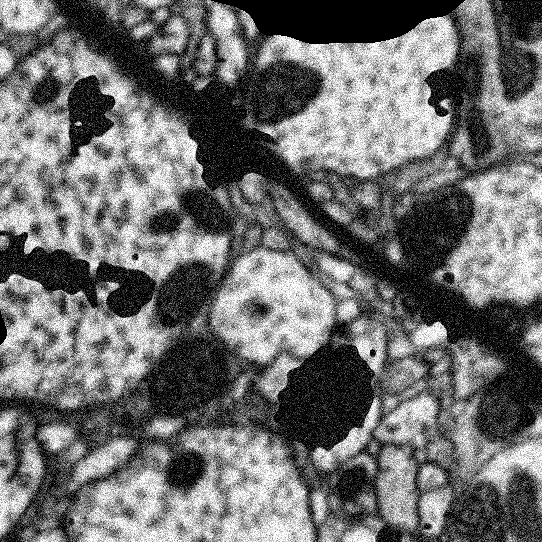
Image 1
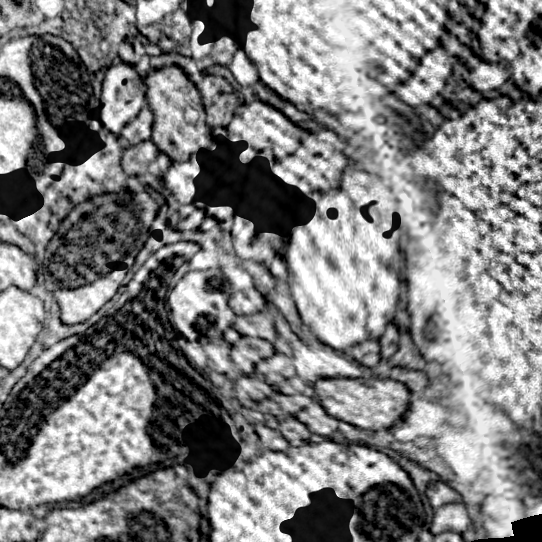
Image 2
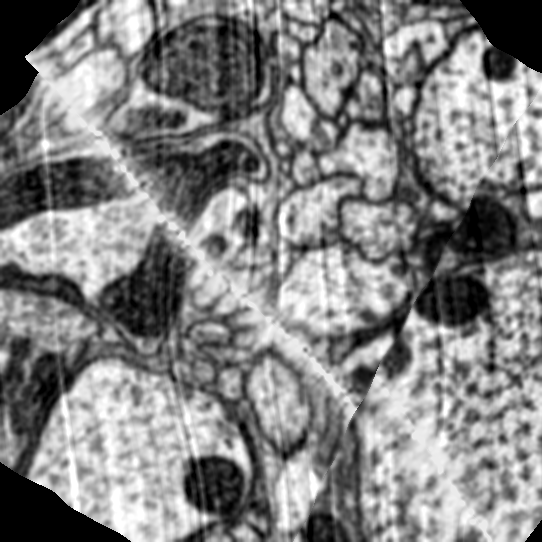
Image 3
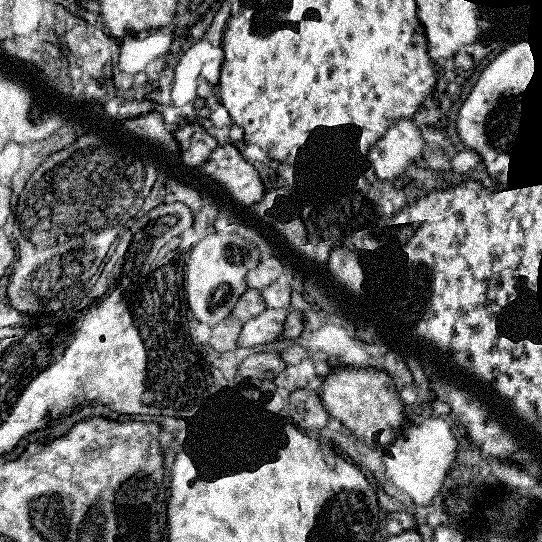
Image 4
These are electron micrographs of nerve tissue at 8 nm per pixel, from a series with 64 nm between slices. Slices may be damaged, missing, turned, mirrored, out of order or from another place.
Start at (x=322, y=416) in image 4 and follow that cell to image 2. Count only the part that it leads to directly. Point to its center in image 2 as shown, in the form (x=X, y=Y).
(x=321, y=425)

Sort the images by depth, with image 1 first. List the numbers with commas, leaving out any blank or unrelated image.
1, 2, 3, 4

